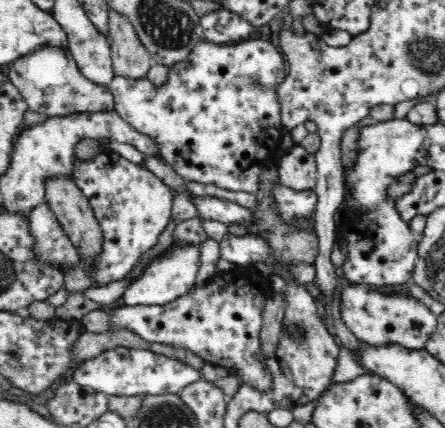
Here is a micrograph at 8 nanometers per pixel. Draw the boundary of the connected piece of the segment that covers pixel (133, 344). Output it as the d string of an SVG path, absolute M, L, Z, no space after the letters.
M119 329L115 333L111 331L103 331L103 333L91 333L87 331L85 335L81 335L81 339L75 343L73 347L73 357L75 363L81 365L83 361L91 361L95 357L99 357L105 351L113 351L117 347L125 347L125 349L143 349L143 351L153 351L171 359L179 359L195 369L203 369L203 365L207 363L205 359L201 359L199 355L195 355L189 349L181 349L181 347L171 347L165 343L149 343L145 339L141 339L139 335L127 331L127 329Z

